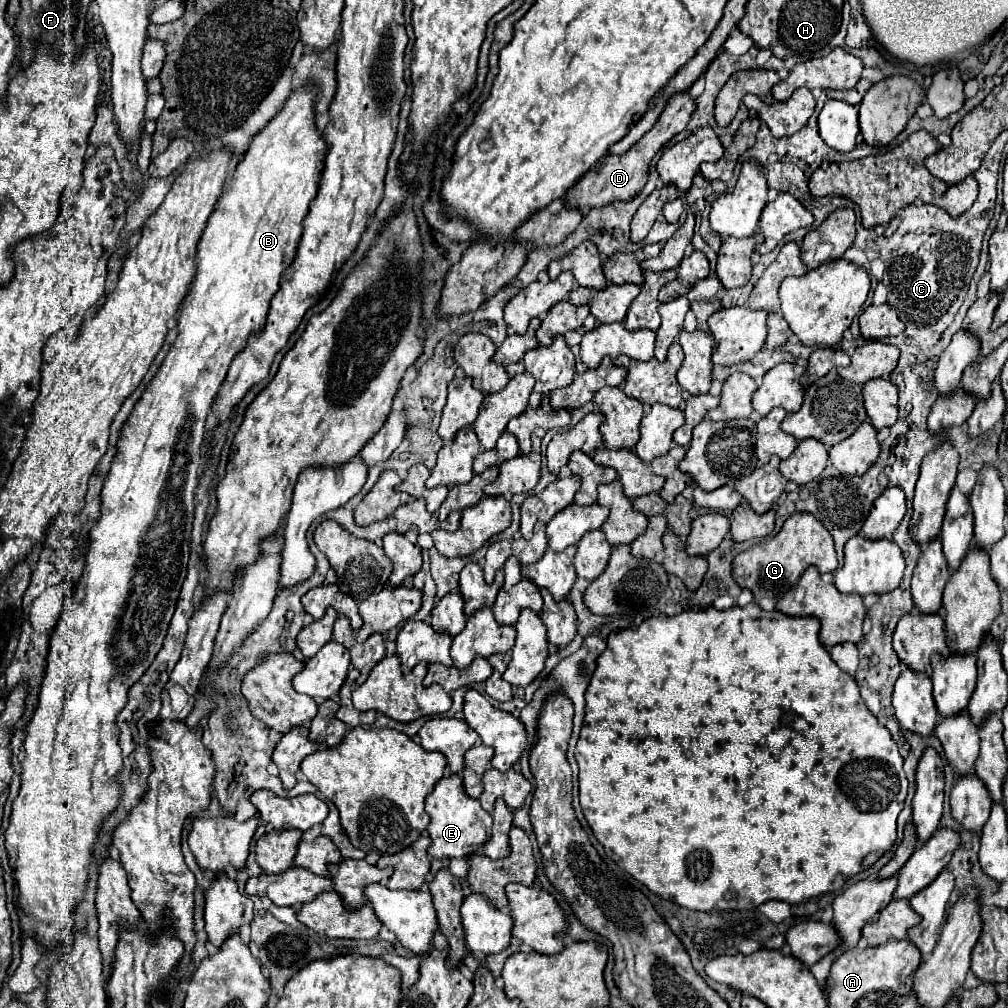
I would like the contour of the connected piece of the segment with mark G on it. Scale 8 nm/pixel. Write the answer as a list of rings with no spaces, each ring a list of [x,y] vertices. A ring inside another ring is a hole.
[[[795,513],[785,521],[783,529],[773,539],[765,543],[757,543],[733,559],[733,579],[741,587],[749,587],[753,591],[755,601],[763,597],[777,599],[785,591],[795,587],[801,573],[811,565],[815,565],[821,573],[827,571],[833,573],[837,569],[833,539],[831,533],[813,515]]]

